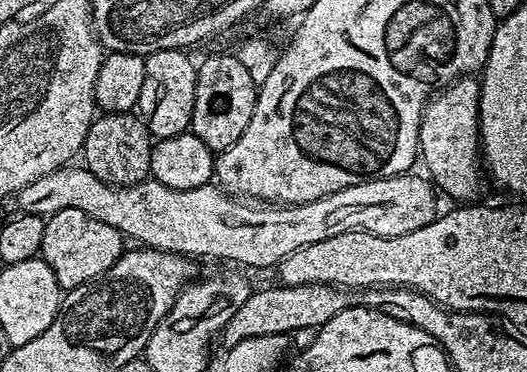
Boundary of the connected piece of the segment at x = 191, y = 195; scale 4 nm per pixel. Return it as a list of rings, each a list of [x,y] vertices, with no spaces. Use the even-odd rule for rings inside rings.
[[[75,166],[58,167],[53,173],[45,173],[45,177],[37,177],[37,181],[21,188],[17,192],[18,210],[25,215],[50,217],[61,213],[61,209],[81,209],[81,213],[89,213],[89,217],[97,217],[97,221],[113,225],[113,229],[120,231],[128,240],[136,239],[136,244],[152,247],[155,251],[172,251],[175,255],[188,257],[200,255],[203,259],[228,259],[231,263],[244,263],[247,267],[274,268],[289,253],[305,245],[313,245],[313,241],[337,237],[337,233],[360,231],[373,233],[377,237],[401,237],[401,233],[413,233],[413,229],[421,229],[437,217],[436,188],[430,178],[422,174],[415,175],[416,173],[400,173],[384,179],[370,179],[361,185],[329,193],[317,201],[272,205],[229,195],[214,182],[201,185],[197,189],[182,191],[169,189],[169,185],[161,185],[161,181],[148,177],[128,187],[113,187],[101,181],[101,177],[93,177],[93,173],[87,170],[86,166]]]

